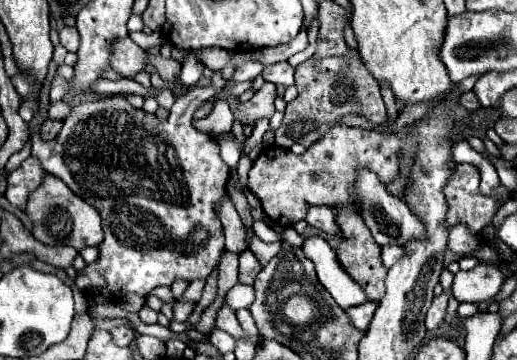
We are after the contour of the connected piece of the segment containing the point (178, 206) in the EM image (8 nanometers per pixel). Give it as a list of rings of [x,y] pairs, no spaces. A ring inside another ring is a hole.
[[[211,81],[207,89],[189,89],[187,95],[177,99],[167,119],[157,119],[143,109],[135,109],[123,97],[107,97],[99,101],[87,101],[69,113],[63,121],[59,139],[43,141],[33,135],[31,155],[37,157],[47,173],[59,177],[77,197],[91,203],[103,221],[105,239],[99,245],[99,257],[95,263],[85,265],[73,279],[75,287],[85,295],[103,295],[105,299],[137,293],[147,297],[155,287],[171,285],[175,279],[201,279],[207,277],[221,255],[223,229],[215,213],[215,207],[225,197],[229,179],[229,167],[219,157],[219,143],[211,135],[199,133],[191,121],[193,113],[211,99],[225,81]]]

